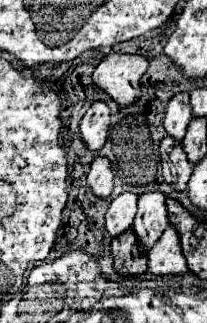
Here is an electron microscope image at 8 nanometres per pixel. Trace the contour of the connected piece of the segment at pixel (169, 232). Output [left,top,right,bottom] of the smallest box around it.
[148,223,188,275]

